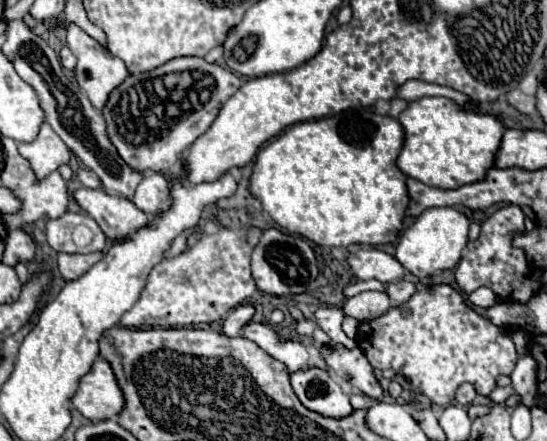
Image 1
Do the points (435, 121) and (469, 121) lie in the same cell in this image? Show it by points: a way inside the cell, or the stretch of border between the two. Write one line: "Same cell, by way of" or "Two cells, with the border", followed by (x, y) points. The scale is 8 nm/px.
Same cell, by way of (452, 129), (456, 120)

